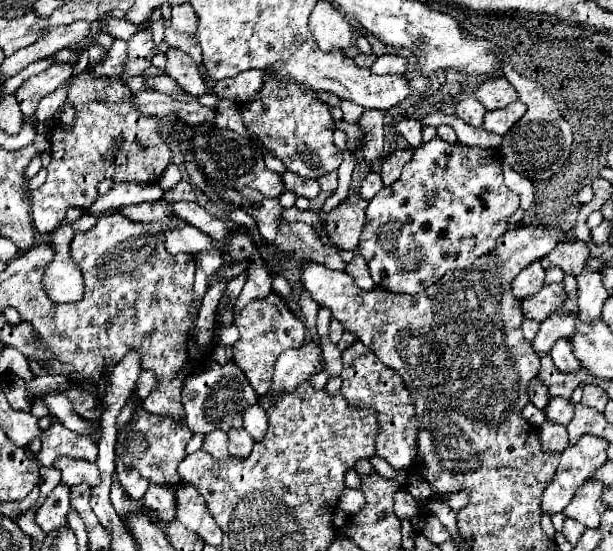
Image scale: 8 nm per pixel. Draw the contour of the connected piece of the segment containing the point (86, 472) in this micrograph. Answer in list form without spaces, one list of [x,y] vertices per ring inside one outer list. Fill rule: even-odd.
[[[56,458],[54,466],[62,472],[62,482],[68,486],[76,484],[90,484],[90,482],[100,482],[100,472],[96,462],[88,462],[82,458]]]

